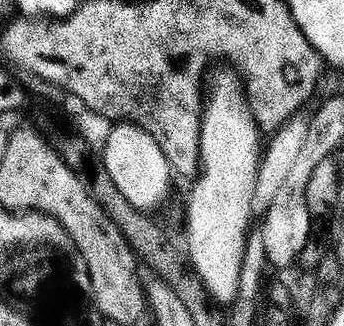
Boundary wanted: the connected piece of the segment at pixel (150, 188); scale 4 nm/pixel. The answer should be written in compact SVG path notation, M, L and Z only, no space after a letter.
M119 121L107 135L107 140L103 143L103 163L102 170L113 177L113 185L121 189L128 199L137 209L151 213L154 207L159 207L167 199L167 190L171 187L173 172L170 165L165 161L165 153L161 153L161 145L145 133L137 125L126 121Z

